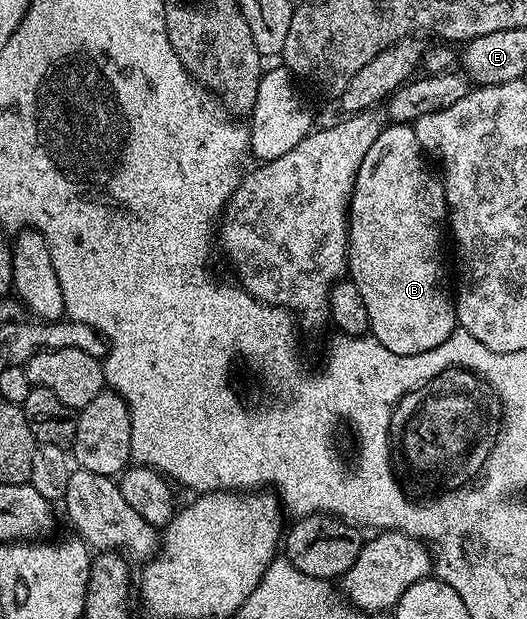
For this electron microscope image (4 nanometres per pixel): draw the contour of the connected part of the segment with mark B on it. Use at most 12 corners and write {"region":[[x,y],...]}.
{"region":[[380,130],[348,204],[371,336],[418,355],[458,328],[444,182]]}

